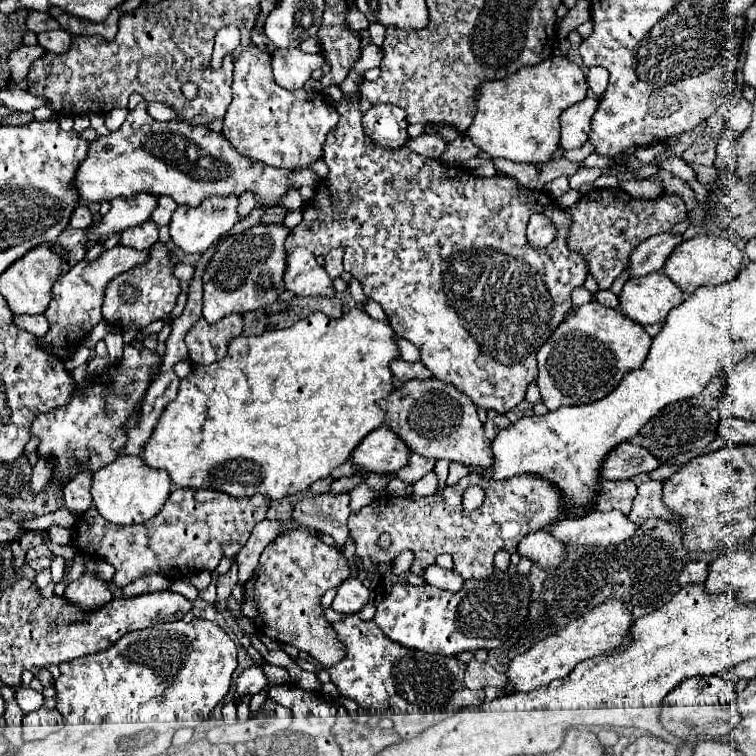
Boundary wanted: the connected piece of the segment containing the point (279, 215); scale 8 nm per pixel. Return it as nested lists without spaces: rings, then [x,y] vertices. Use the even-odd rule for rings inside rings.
[[[274,205],[274,207],[270,207],[270,209],[262,215],[260,223],[262,223],[262,225],[276,225],[276,223],[284,223],[284,217],[286,217],[286,215],[288,215],[288,209],[286,209],[286,207]]]

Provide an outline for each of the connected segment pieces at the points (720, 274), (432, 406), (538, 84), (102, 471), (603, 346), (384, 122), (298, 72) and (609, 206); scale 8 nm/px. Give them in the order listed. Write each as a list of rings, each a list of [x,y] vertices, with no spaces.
[[[698,235],[688,241],[682,241],[668,257],[664,265],[664,273],[684,291],[684,293],[694,293],[694,289],[704,287],[704,285],[720,285],[724,281],[730,281],[738,275],[742,269],[744,253],[732,245],[724,237],[714,237],[714,235]]]
[[[436,377],[428,381],[412,379],[384,399],[382,409],[386,411],[386,425],[406,441],[412,453],[456,461],[466,467],[492,467],[492,441],[484,435],[474,403],[456,387],[448,387],[448,383],[442,383]]]
[[[566,57],[542,61],[538,67],[524,67],[506,79],[486,81],[480,87],[478,113],[466,133],[488,157],[546,163],[560,149],[560,113],[580,103],[586,91],[588,83],[582,69]]]
[[[120,455],[114,463],[100,467],[92,479],[94,505],[104,519],[116,525],[138,525],[152,519],[166,503],[172,491],[172,479],[162,469],[152,469],[140,455]]]
[[[590,301],[574,311],[574,315],[568,315],[550,335],[550,339],[540,347],[538,351],[538,377],[536,385],[542,393],[542,403],[550,409],[556,411],[560,405],[582,405],[582,403],[592,403],[602,399],[606,393],[610,393],[620,379],[630,371],[638,369],[650,349],[652,337],[644,331],[642,325],[634,323],[626,315],[622,315],[616,309],[604,307],[598,301]]]
[[[374,105],[364,113],[362,125],[370,139],[380,143],[380,147],[396,149],[408,141],[406,111],[402,111],[398,105]]]
[[[276,49],[272,57],[274,79],[284,89],[300,89],[310,79],[312,71],[324,65],[320,53],[304,53],[302,49]]]
[[[592,189],[566,211],[572,219],[566,239],[568,247],[584,257],[588,273],[596,279],[600,289],[608,289],[612,281],[630,265],[630,253],[638,247],[638,243],[656,233],[670,231],[688,213],[684,201],[676,193],[644,201],[630,197],[622,189]]]

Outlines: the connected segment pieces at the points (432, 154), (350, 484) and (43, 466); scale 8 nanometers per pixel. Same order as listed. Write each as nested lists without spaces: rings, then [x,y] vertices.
[[[420,135],[420,137],[416,137],[416,139],[410,139],[408,143],[406,143],[406,147],[410,147],[414,153],[418,153],[418,155],[422,155],[422,157],[430,157],[430,159],[438,159],[442,153],[444,153],[444,149],[446,149],[446,141],[444,141],[444,137],[442,135]]]
[[[360,475],[340,477],[340,479],[336,479],[336,481],[330,485],[330,491],[332,491],[332,493],[348,493],[348,491],[352,491],[360,481],[362,481]]]
[[[40,457],[38,463],[34,465],[34,473],[32,473],[32,491],[38,493],[50,479],[50,473],[54,469],[54,461],[50,457]]]

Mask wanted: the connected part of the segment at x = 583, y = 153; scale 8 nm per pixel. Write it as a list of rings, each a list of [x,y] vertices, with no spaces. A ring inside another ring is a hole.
[[[586,141],[582,147],[572,149],[572,151],[566,151],[566,157],[568,157],[570,161],[584,161],[590,153],[594,153],[594,145]]]

